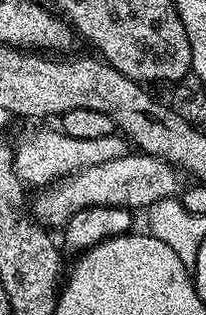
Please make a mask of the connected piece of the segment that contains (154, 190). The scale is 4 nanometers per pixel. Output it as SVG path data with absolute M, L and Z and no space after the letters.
M127 154L113 158L110 162L81 168L43 187L37 193L38 201L35 204L33 201L32 212L38 223L43 226L62 226L68 218L72 218L72 214L76 214L76 210L84 210L85 207L147 210L161 199L177 197L184 188L182 178L183 173L167 160L145 154Z

